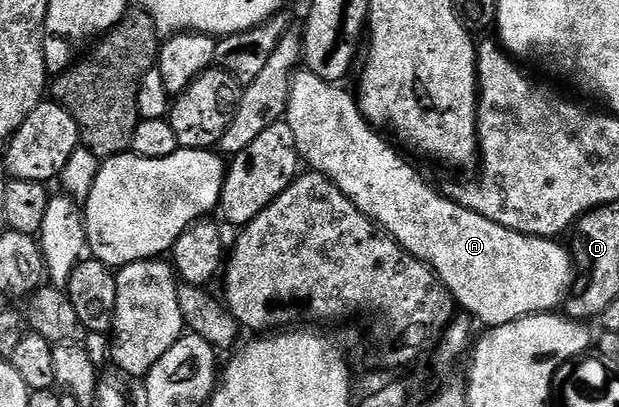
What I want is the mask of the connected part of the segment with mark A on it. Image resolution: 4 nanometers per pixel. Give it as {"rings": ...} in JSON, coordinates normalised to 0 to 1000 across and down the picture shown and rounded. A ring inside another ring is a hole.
{"rings":[[[491,167],[481,170],[473,184],[472,201],[467,204],[467,253],[460,268],[459,297],[467,302],[470,324],[477,324],[477,354],[480,373],[488,400],[493,398],[501,420],[509,428],[519,428],[528,442],[535,442],[535,452],[541,452],[541,462],[548,462],[548,472],[554,472],[554,482],[561,482],[561,491],[567,491],[567,501],[574,501],[574,511],[580,511],[580,521],[586,521],[586,531],[593,531],[616,563],[624,565],[627,575],[637,585],[648,612],[664,619],[664,629],[670,629],[677,639],[688,644],[696,661],[706,673],[706,683],[732,725],[732,740],[740,754],[745,752],[753,774],[759,784],[779,791],[779,803],[811,801],[813,796],[826,796],[840,781],[850,781],[859,771],[885,771],[898,764],[901,754],[918,732],[921,713],[926,710],[929,690],[929,656],[926,651],[926,627],[918,612],[913,614],[905,602],[905,592],[892,585],[872,585],[871,580],[858,580],[847,575],[837,565],[826,560],[813,560],[813,550],[800,550],[800,541],[787,541],[787,531],[774,531],[774,521],[767,521],[753,506],[743,506],[740,496],[732,494],[730,484],[711,477],[700,457],[691,457],[677,430],[672,428],[669,413],[661,403],[659,393],[651,388],[635,361],[627,359],[619,342],[614,339],[611,322],[596,307],[596,297],[583,283],[582,258],[569,229],[557,224],[559,214],[551,206],[540,206],[522,197],[515,187],[509,187],[499,172]]]}

